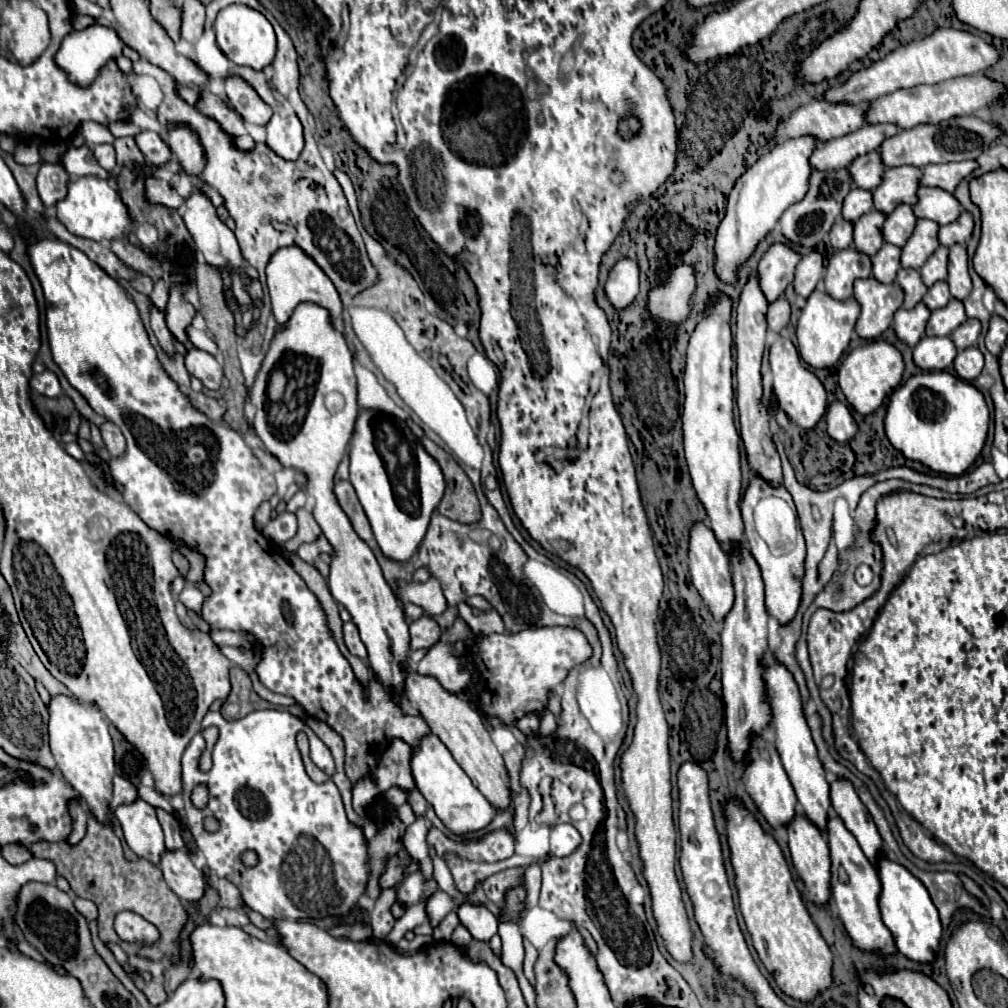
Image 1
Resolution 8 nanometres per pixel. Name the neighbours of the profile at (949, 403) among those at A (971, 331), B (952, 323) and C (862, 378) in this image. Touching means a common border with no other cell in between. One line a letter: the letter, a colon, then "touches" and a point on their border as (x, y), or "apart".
A: apart
B: apart
C: touches (892, 393)

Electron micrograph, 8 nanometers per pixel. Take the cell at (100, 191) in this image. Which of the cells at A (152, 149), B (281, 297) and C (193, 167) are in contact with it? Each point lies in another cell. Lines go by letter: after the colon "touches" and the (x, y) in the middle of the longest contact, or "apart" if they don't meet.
A: apart
B: apart
C: apart

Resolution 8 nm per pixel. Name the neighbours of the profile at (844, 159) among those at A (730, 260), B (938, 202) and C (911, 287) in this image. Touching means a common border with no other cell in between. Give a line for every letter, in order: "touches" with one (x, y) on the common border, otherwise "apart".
A: touches (811, 156)
B: apart
C: apart

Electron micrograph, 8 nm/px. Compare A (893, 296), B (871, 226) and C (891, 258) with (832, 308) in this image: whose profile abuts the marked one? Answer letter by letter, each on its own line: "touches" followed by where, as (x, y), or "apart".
A: touches (859, 312)
B: apart
C: apart

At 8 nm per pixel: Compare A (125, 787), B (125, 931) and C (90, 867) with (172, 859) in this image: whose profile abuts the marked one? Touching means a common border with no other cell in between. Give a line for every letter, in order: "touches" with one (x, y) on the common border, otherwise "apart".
A: apart
B: apart
C: touches (169, 886)

